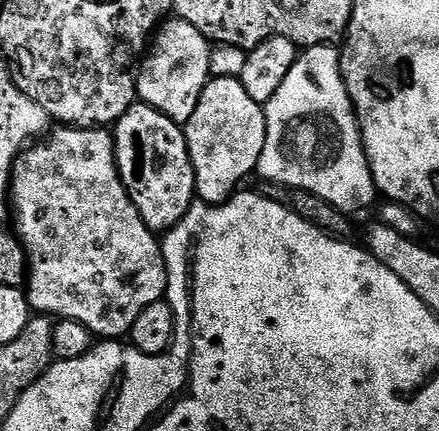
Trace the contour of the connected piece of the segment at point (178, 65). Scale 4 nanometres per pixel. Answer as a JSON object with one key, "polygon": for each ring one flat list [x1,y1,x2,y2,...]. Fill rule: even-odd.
{"polygon":[[172,18,161,23,151,41,150,51,143,57,138,68,137,97,166,114,171,120,186,122,190,114,194,114,202,90,208,85,211,53,209,40,194,26,190,26,190,22]]}

